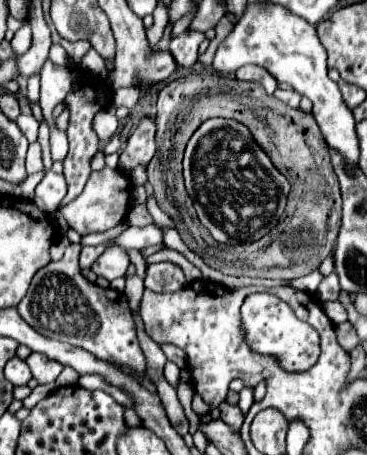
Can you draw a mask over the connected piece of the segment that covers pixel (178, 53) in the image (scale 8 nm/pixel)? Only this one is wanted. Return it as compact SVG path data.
M184 30L170 42L170 52L176 58L180 68L192 68L198 60L198 46L204 40L202 32L196 30Z

